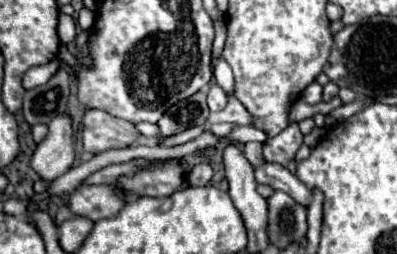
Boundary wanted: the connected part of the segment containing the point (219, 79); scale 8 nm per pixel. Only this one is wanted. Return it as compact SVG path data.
M218 60L214 66L214 78L216 84L226 92L226 94L234 94L234 76L230 66L224 60Z

